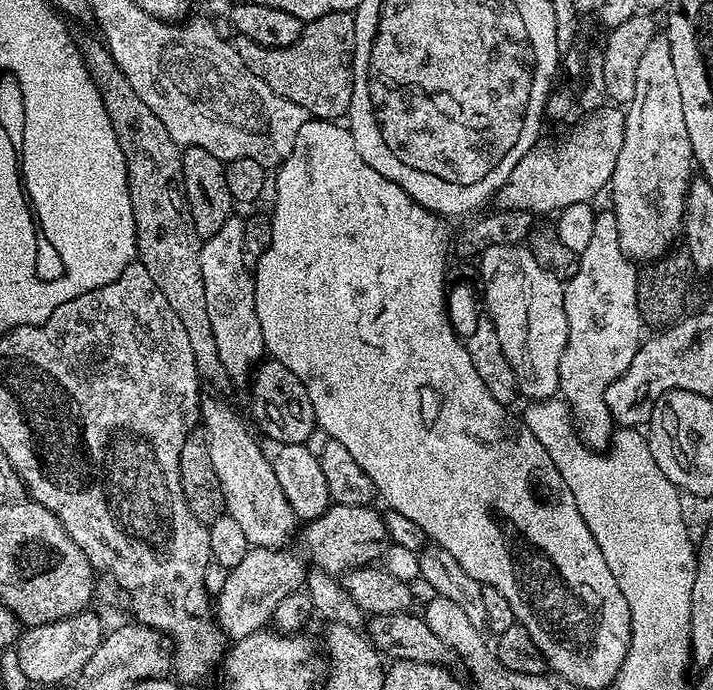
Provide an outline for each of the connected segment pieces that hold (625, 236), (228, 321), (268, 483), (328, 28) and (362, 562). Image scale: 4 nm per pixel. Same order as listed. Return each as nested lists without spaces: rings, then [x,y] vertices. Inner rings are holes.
[[[658,34],[638,62],[634,98],[626,106],[622,150],[614,162],[610,185],[610,211],[616,215],[620,245],[633,261],[654,261],[681,239],[688,188],[694,179],[692,168],[694,153],[690,134],[686,134],[682,90],[678,90],[670,42],[667,35]]]
[[[243,215],[228,216],[226,222],[222,222],[218,234],[207,237],[200,245],[202,286],[206,286],[206,310],[210,314],[210,327],[214,329],[214,342],[218,342],[218,358],[222,358],[226,374],[237,385],[247,385],[253,375],[254,365],[266,356],[262,322],[258,322],[258,310],[254,302],[254,272],[242,259],[244,221]]]
[[[208,394],[201,399],[200,424],[202,435],[208,442],[210,462],[214,462],[218,482],[222,482],[226,515],[238,522],[242,534],[246,534],[249,546],[285,547],[289,543],[288,539],[297,535],[298,517],[282,492],[269,453],[264,453],[259,442],[252,437],[253,429],[248,429],[243,418],[224,401],[224,398],[216,394]]]
[[[331,12],[322,14],[322,18],[317,20],[307,21],[299,42],[291,44],[289,48],[258,46],[258,42],[250,42],[250,38],[245,36],[236,36],[234,43],[238,58],[246,62],[246,70],[250,70],[250,74],[262,78],[262,82],[266,82],[274,94],[282,94],[282,98],[302,106],[309,117],[339,121],[347,113],[352,97],[352,56],[356,52],[356,17],[352,12]]]
[[[332,502],[320,517],[307,521],[308,529],[299,533],[298,540],[308,547],[308,552],[316,563],[313,565],[325,572],[340,574],[349,568],[362,568],[377,561],[382,545],[388,540],[388,531],[383,515],[379,511],[376,513],[374,509],[375,507],[367,504]]]

